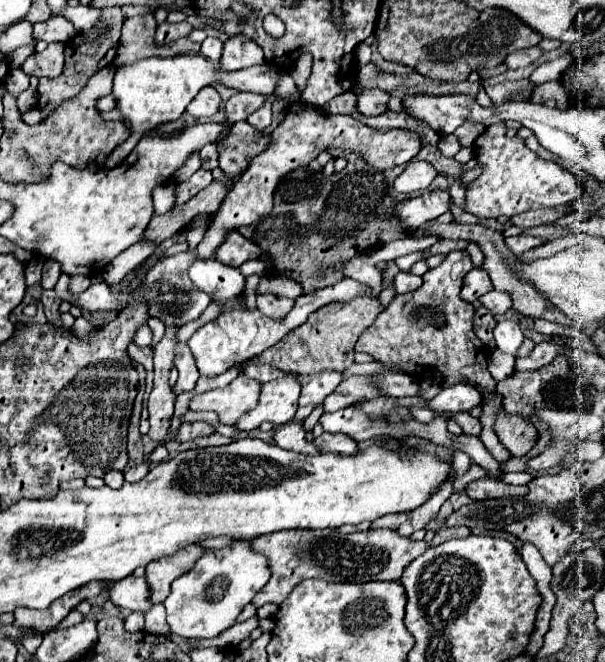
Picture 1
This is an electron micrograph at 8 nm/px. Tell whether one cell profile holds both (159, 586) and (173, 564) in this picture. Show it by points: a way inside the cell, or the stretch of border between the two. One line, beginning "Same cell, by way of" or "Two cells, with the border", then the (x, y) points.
Same cell, by way of (167, 575)

